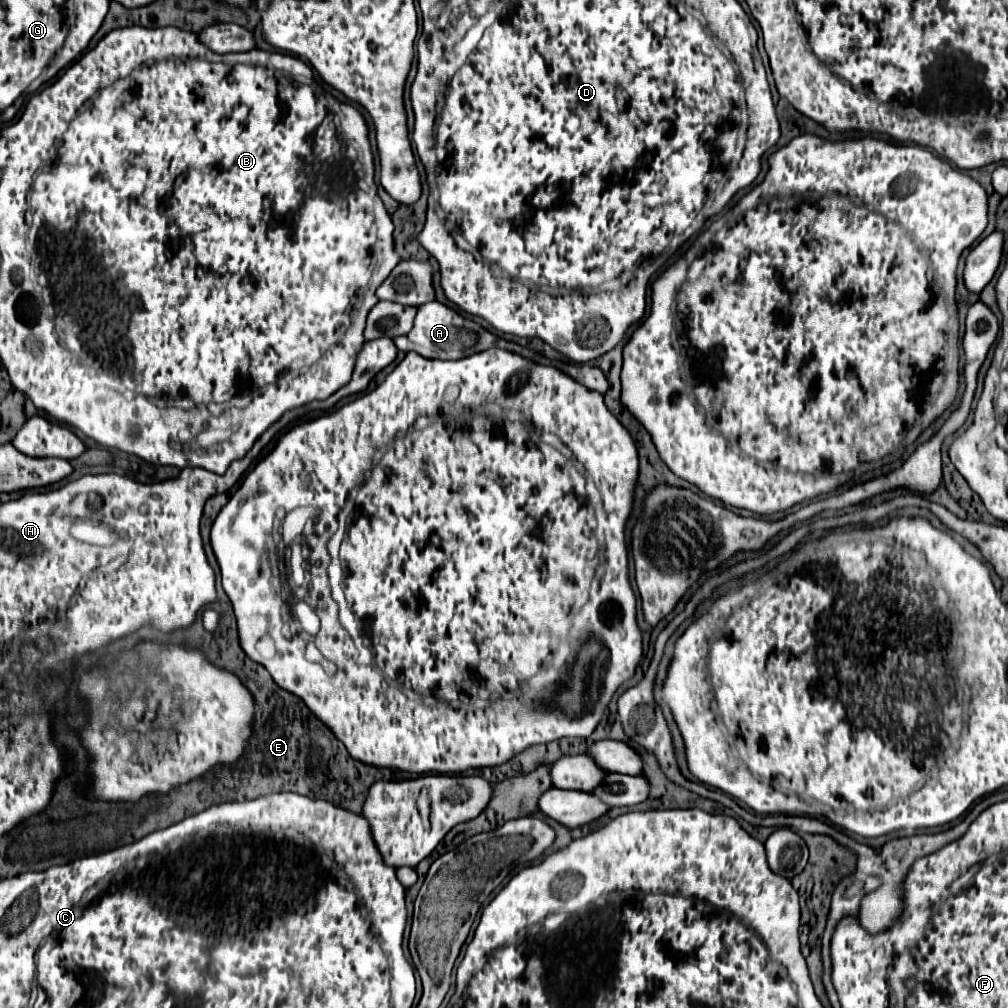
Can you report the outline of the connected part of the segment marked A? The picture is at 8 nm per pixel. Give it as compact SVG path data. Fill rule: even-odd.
M433 300L433 302L427 302L427 304L417 308L417 316L415 316L415 324L413 324L411 332L405 334L405 336L395 338L393 342L401 352L411 352L413 350L413 352L421 354L423 358L459 360L459 358L465 358L469 354L491 348L491 334L485 332L483 328L475 330L475 322L471 322L471 328L469 328L469 334L467 334L465 318L461 314L457 314L455 310L451 310L449 306Z

